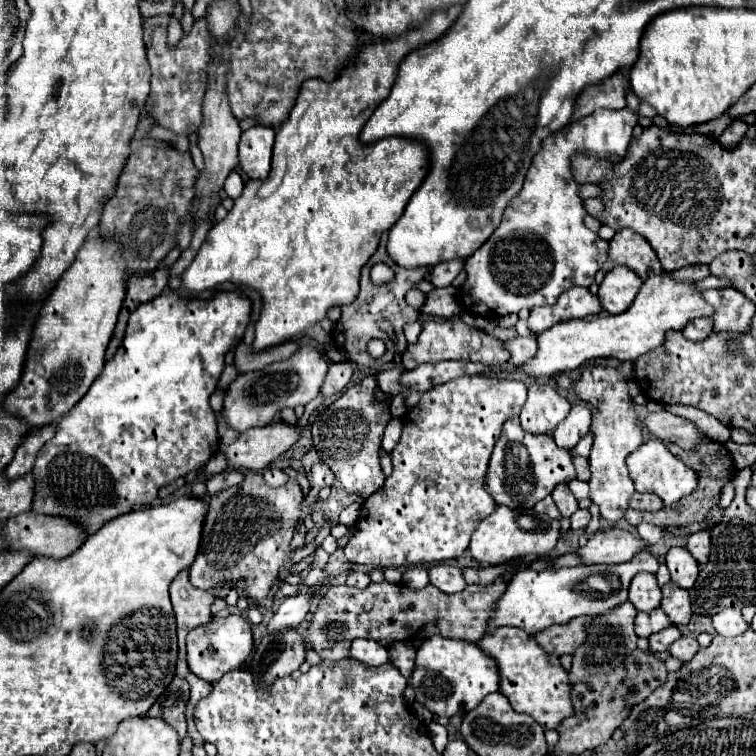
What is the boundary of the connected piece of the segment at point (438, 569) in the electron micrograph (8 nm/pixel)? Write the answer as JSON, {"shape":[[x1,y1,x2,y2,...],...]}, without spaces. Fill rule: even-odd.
{"shape":[[434,564,430,566,430,582,440,588,446,594,454,594,454,592,462,592,466,588,462,570,450,564]]}

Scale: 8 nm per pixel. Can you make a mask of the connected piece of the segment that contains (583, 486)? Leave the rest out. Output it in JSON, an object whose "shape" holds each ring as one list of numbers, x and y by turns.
{"shape":[[570,480,568,482,570,486,570,492,574,494,576,500,582,500,582,498,588,498,588,482,580,482,580,480]]}

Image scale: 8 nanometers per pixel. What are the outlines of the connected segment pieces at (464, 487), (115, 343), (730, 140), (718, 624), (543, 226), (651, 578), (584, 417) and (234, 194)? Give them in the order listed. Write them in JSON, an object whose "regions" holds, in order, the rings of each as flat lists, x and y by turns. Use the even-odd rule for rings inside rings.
{"regions":[[[460,376,432,390,422,392,420,402,406,414,400,442,392,450,392,474,384,486,374,492,360,508,354,534,344,554,350,562,374,568,400,568,416,564,432,564,458,558,470,544,470,536,478,522,494,512,496,502,484,488,488,460,502,424,520,414,526,402,526,384,508,378]],[[158,268,156,272,152,272,148,276,128,278,126,298,124,298,124,304,122,304,122,310,120,310,120,316,118,316,118,322,116,322,116,328,114,328,114,336,112,336,112,340,108,344,108,350,106,350,108,360,114,356,114,352,122,344,126,322,128,322,128,316,132,312,132,306,138,308,140,304,154,300,156,296,160,296,164,292,166,284,168,284,168,268]],[[736,120,732,122,724,132,722,136,718,138,718,142,724,146,724,148,736,148,736,144,740,144,740,140,744,138,744,126,740,128,742,120]],[[740,610,718,612,716,616,712,616,712,624,720,636,740,636,748,630,748,624,744,622]],[[628,108,596,110,542,142,522,192,508,204,494,234,466,260,468,278,460,290,466,310,478,314,478,306,482,306,486,314,506,316,524,306,554,304,566,288,574,284,588,288,594,282,594,274,608,258,608,242,584,226,588,212,580,198,580,184,572,174,572,156,596,154,600,160,612,156,622,160,630,148,636,122,638,114]],[[640,572,634,576,632,584,630,584,630,596,628,600,636,606,636,610,642,610,642,612,650,612,654,608,660,606,660,588,658,588,658,582,656,582,656,576,650,574,650,572]],[[578,402,572,406,570,414,556,426,552,436,560,448,570,450,590,430,590,422,592,422,592,412,590,412,588,404]],[[233,170,224,183,224,190,227,196,235,200,242,194,242,188,244,188,242,177,238,171]]]}

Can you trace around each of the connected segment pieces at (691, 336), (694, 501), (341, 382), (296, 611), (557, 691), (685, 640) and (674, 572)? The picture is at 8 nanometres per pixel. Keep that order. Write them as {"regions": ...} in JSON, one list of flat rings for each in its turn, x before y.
{"regions":[[[696,318,682,330,684,338,688,340,704,340,712,334,712,318]],[[702,440,698,446,696,446,696,450,682,450,680,446,676,446,676,444,666,444,668,446,668,450,674,454,674,456,678,456,684,464,688,464,690,468,694,468,696,472,698,472,698,476,700,476,700,482,698,482,698,488,690,494,690,496,686,496,684,500,680,500,676,506,672,506,672,508,662,508,664,504,662,504,662,500,658,498,658,496,652,496,652,494,634,494,632,496,632,500,630,500,630,508,634,508,634,510,628,510,626,512,626,520,632,524,632,526,638,526,640,522,652,522,652,524,656,524,656,526,660,526,664,532,668,532,668,526,686,526,686,524,690,524,690,522,700,522,702,518,704,518,704,514,708,512,708,508,712,508,716,502,718,502,718,496,720,496,720,490,722,490,722,486,734,476,734,472,736,472,736,466,734,466,734,462,732,462,732,458,730,458,730,454,728,454,728,450,726,450,726,446,724,444,720,444,720,442,714,442,714,440]],[[340,362,340,364,330,364,330,370,326,374,326,380,320,388,320,394,324,398,334,398,338,392,342,392,352,376,352,364,350,362]],[[300,592,296,596,284,598,266,626,268,634,276,634,286,628,296,628,310,610,310,594,312,592]],[[500,626,494,632,486,632,474,644,496,662,500,676,500,694,508,698,516,712,530,714,544,730,556,728,566,716,572,714,572,688,568,684,566,670,560,666,558,656,544,652,530,634,520,628]],[[682,636,680,640,676,640,674,644,670,644,670,648,668,648,668,652,674,656,674,658,678,658,678,660,692,660,694,658,694,654,698,652,698,642,696,642,696,638,694,636]],[[670,548,666,554,666,566,670,570,672,582,680,588,692,588,698,578,698,562,688,554,686,548]]]}

